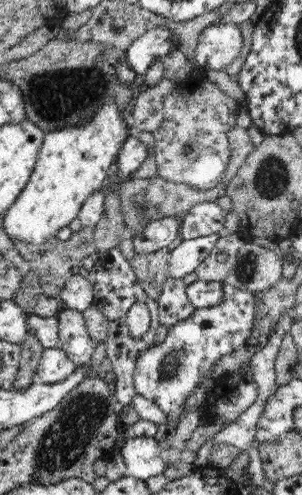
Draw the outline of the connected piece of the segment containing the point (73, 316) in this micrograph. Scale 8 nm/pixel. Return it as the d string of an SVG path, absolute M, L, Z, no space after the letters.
M65 308L57 313L61 350L76 365L89 365L97 347L89 336L82 312Z

